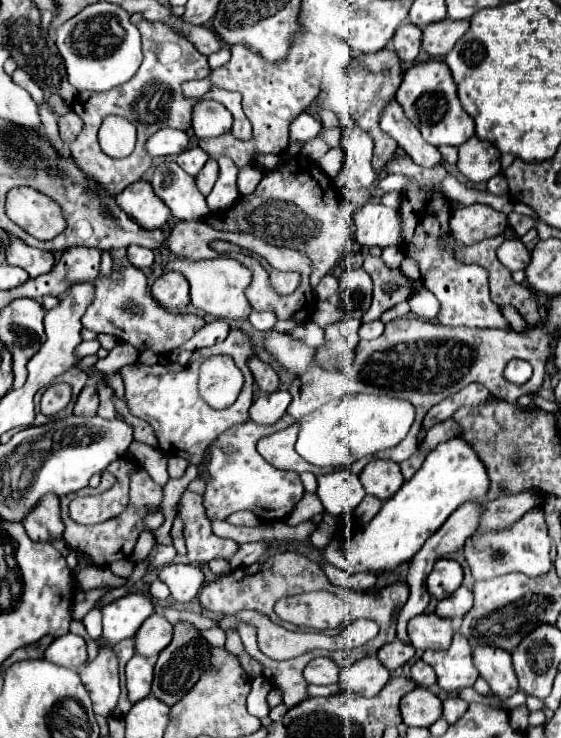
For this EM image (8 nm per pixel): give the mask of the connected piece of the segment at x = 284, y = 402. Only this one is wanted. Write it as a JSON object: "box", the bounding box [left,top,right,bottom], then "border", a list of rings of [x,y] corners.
{"box":[250,391,290,425],"border":[[[276,391],[270,395],[260,395],[250,407],[250,421],[254,419],[258,425],[274,425],[290,405],[288,391]]]}

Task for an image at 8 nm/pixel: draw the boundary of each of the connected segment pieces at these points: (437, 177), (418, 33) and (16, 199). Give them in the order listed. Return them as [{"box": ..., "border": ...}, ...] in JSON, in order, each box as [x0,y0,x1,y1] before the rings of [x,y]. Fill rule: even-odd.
[{"box":[386,153,508,327],"border":[[[396,153],[386,163],[386,173],[400,173],[410,177],[410,185],[402,191],[400,197],[400,223],[402,223],[402,249],[406,257],[414,259],[420,267],[424,285],[440,301],[440,311],[436,321],[450,327],[508,327],[508,321],[502,317],[498,305],[490,299],[488,293],[488,271],[478,265],[464,265],[454,257],[456,239],[450,231],[450,199],[442,193],[442,181],[448,171],[440,165],[436,167],[418,167],[412,163],[410,155]]]},{"box":[392,23,422,63],"border":[[[404,23],[392,37],[396,55],[406,63],[412,63],[418,57],[420,43],[422,43],[422,29],[414,27],[412,23]]]},{"box":[6,187,66,241],"border":[[[14,187],[8,191],[6,215],[41,241],[53,239],[66,228],[58,203],[32,187]]]}]

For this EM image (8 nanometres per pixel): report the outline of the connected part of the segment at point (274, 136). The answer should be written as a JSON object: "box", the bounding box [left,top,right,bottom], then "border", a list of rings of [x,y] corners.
{"box":[200,33,322,167],"border":[[[304,33],[294,37],[294,47],[290,55],[282,63],[264,63],[260,55],[254,55],[250,49],[242,45],[230,47],[230,61],[224,67],[212,69],[206,77],[208,87],[224,87],[232,91],[240,91],[244,101],[242,107],[250,123],[254,125],[254,139],[240,141],[234,135],[218,135],[210,139],[200,139],[200,147],[210,155],[210,159],[230,157],[238,167],[250,165],[256,159],[256,153],[284,153],[290,139],[290,123],[308,109],[314,97],[320,91],[320,71],[314,57],[320,57],[322,49],[318,49],[316,35]]]}

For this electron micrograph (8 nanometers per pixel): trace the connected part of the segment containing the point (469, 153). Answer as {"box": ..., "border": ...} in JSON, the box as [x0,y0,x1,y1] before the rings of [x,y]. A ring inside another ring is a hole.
{"box":[456,137,500,183],"border":[[[472,137],[458,147],[456,165],[460,173],[472,183],[486,183],[500,173],[500,151],[492,143]]]}

